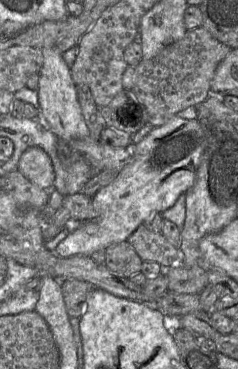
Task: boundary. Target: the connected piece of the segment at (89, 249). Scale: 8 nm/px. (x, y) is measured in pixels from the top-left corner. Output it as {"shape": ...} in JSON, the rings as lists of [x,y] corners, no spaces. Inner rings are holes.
{"shape":[[[174,116],[164,125],[154,127],[139,143],[132,146],[131,160],[117,174],[116,178],[92,197],[96,216],[93,219],[83,221],[71,231],[57,245],[55,253],[60,257],[90,256],[112,244],[127,241],[128,237],[145,219],[154,213],[161,214],[171,208],[177,199],[193,186],[204,149],[205,133],[197,119]]]}

